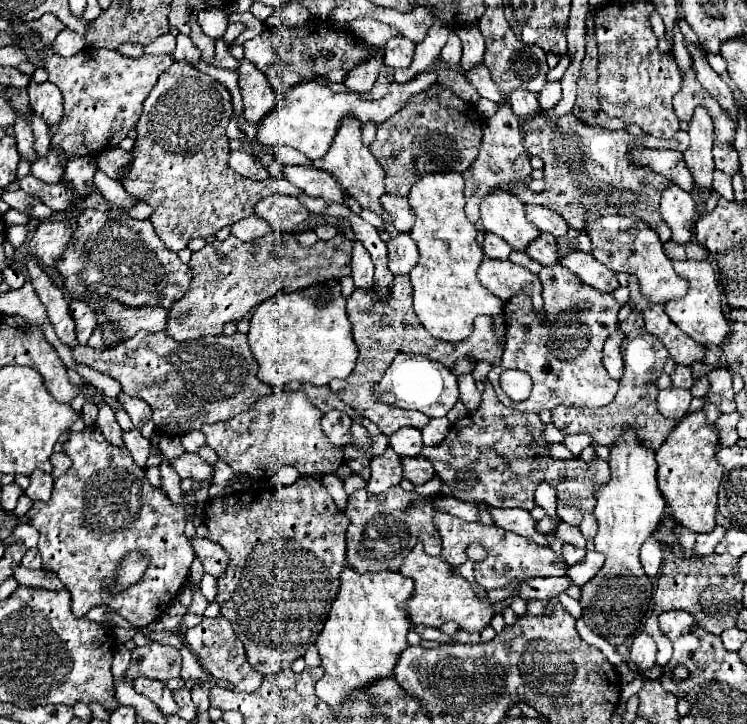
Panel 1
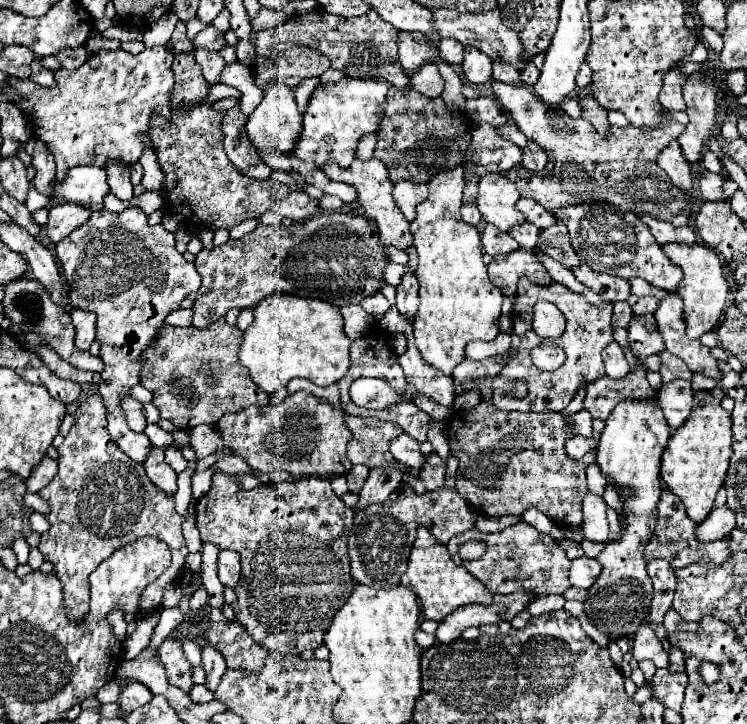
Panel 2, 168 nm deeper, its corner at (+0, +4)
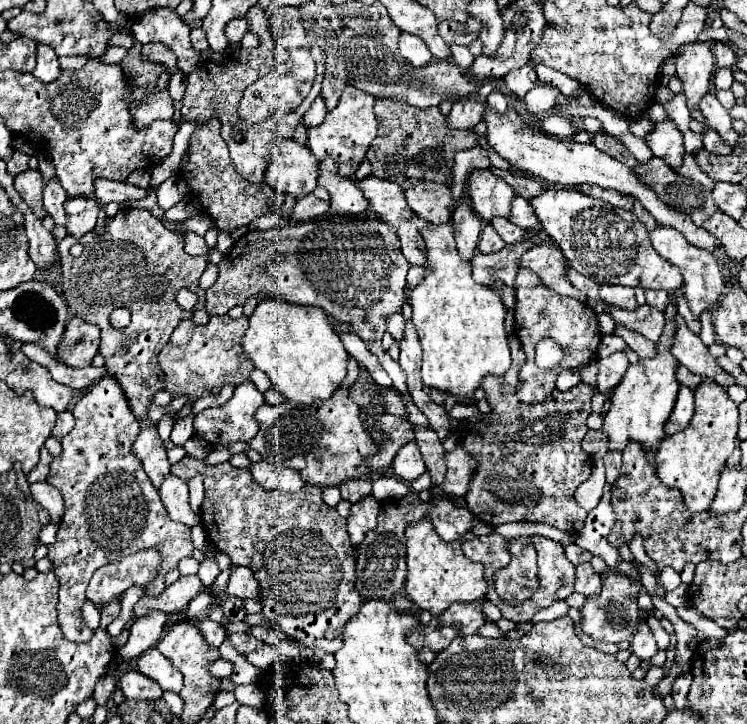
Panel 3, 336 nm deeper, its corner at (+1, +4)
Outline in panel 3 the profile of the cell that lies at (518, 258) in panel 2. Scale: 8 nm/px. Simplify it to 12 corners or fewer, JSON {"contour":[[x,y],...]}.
{"contour":[[557,246],[529,248],[517,264],[563,296],[585,302],[567,280]]}

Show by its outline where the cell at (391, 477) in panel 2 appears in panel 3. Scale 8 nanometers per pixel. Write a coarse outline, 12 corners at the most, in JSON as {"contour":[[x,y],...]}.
{"contour":[[367,494],[351,506],[347,532],[353,546],[377,526],[381,504]]}

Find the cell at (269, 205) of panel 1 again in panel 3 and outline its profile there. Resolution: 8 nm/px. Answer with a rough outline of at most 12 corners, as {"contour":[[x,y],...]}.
{"contour":[[313,194],[297,198],[291,224],[323,216],[329,206]]}

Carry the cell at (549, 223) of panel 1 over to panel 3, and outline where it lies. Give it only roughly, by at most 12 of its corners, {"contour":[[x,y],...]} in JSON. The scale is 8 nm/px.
{"contour":[[513,198],[509,220],[525,230],[537,228],[539,220],[529,200]]}

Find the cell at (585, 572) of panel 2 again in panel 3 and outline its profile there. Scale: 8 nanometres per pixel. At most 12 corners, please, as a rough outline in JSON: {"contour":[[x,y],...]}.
{"contour":[[589,562],[575,568],[575,592],[593,596],[601,578]]}

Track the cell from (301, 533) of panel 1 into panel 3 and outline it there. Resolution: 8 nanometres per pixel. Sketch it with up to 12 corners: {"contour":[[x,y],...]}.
{"contour":[[205,474],[209,542],[253,570],[261,614],[335,652],[361,606],[347,520],[319,486]]}

